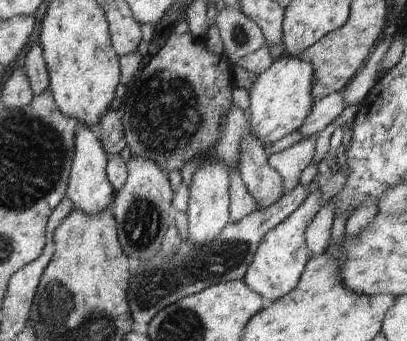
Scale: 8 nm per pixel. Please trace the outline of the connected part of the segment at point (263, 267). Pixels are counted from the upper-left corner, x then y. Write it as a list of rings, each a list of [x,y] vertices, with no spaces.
[[[319,188],[315,189],[313,193],[310,192],[305,202],[296,211],[293,211],[285,221],[281,221],[280,225],[271,229],[266,237],[261,239],[255,259],[249,265],[242,281],[254,293],[267,299],[269,304],[285,297],[287,293],[293,292],[293,289],[297,287],[299,279],[311,259],[303,235],[305,235],[309,223],[313,221],[313,217],[321,210],[321,200]]]

